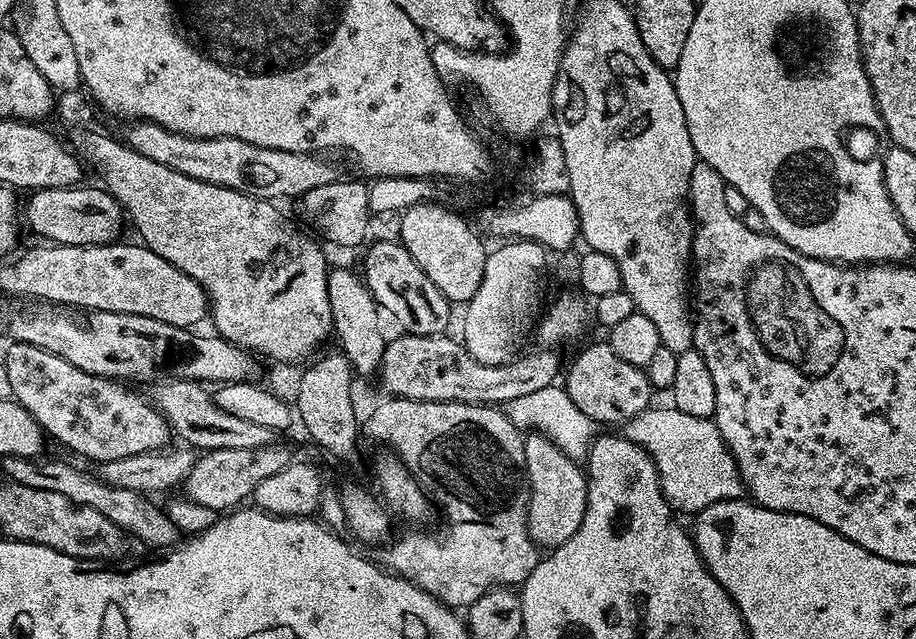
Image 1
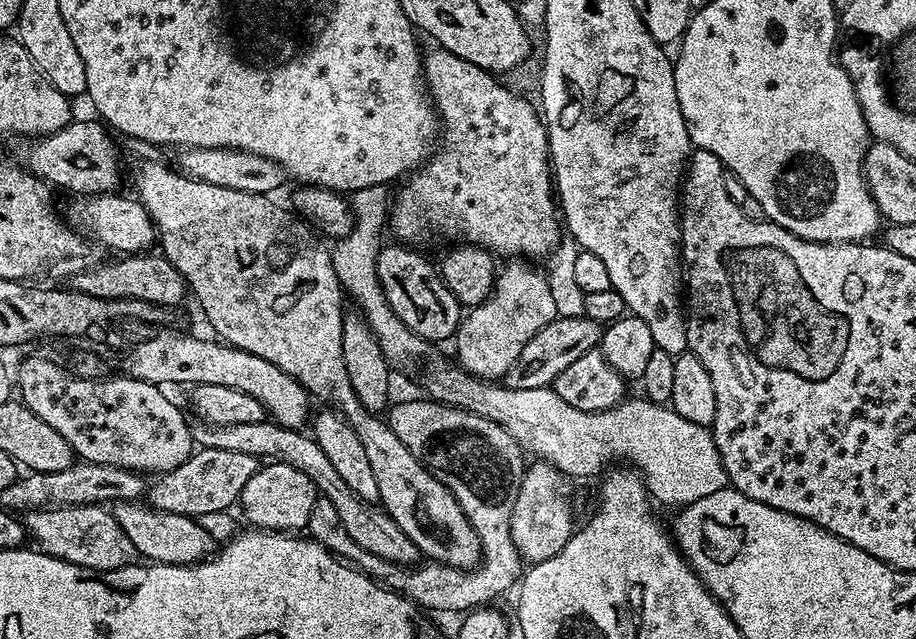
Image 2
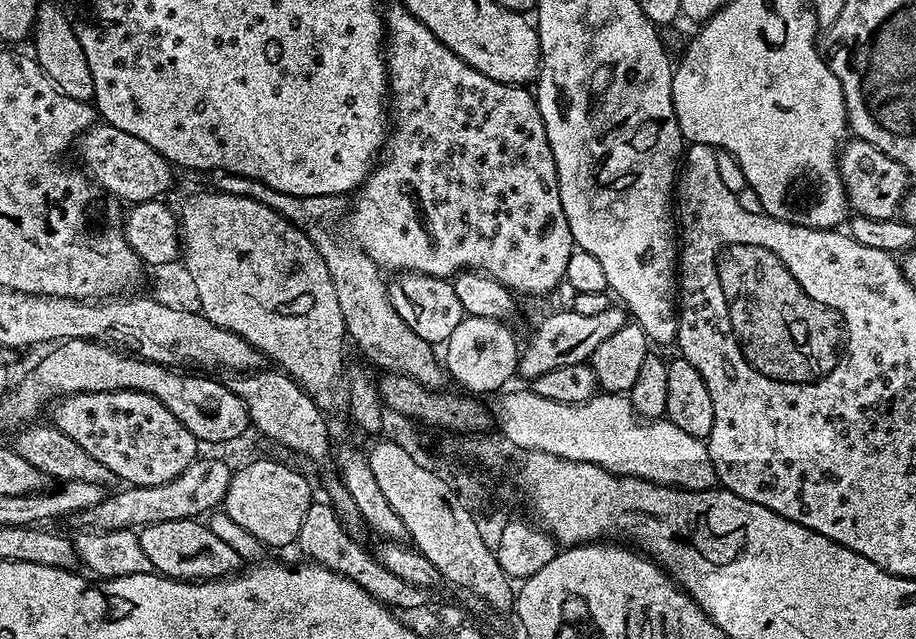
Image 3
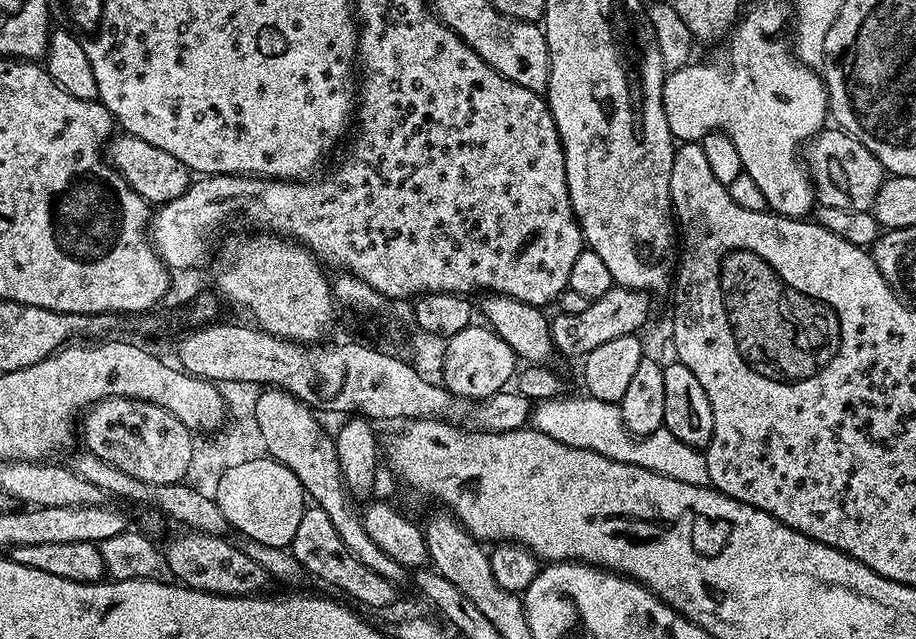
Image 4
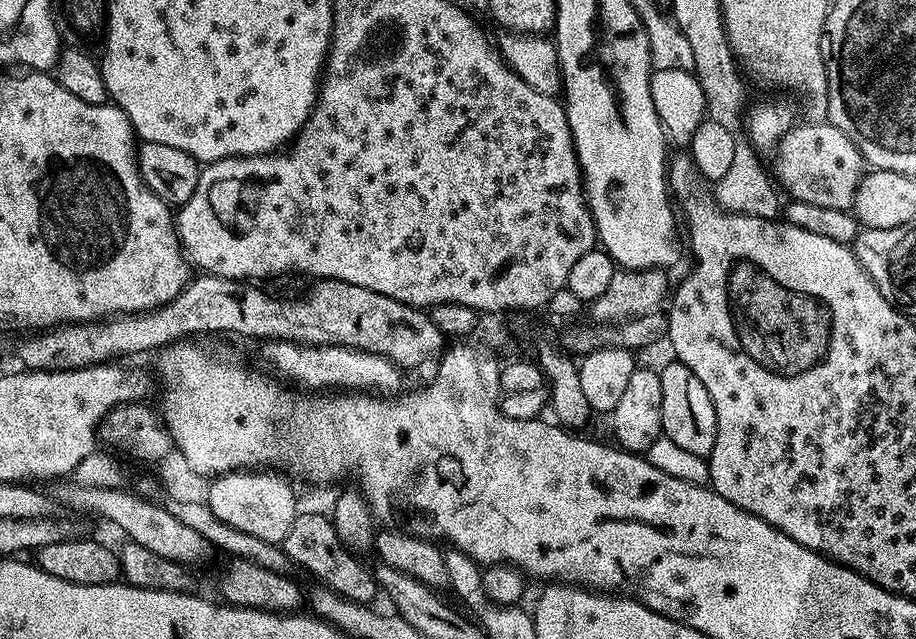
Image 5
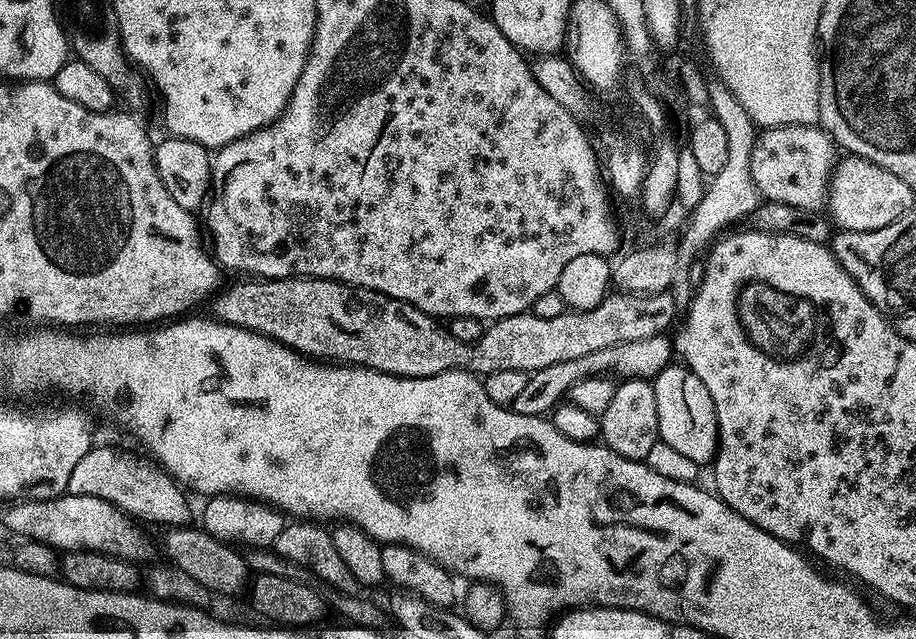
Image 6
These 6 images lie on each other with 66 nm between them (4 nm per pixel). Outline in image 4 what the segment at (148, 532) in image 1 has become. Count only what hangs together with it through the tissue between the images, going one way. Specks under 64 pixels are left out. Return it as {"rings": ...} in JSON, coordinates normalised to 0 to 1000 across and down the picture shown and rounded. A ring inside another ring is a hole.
{"rings":[[[209,829],[198,831],[198,839],[192,839],[178,859],[179,873],[189,903],[200,919],[211,920],[217,926],[228,926],[235,933],[278,933],[289,925],[288,919],[295,914],[295,903],[290,892],[286,892],[286,886],[282,886],[282,879],[277,879],[277,873],[273,873],[273,867],[266,864],[265,856],[252,851],[252,844],[243,839],[230,839],[229,836],[221,836],[219,833],[211,833]]]}

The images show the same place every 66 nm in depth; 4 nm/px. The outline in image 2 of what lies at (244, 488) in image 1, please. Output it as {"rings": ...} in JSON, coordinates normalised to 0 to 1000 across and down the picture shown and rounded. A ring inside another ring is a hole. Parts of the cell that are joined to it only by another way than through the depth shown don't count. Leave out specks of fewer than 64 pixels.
{"rings":[[[215,700],[203,723],[178,740],[168,757],[159,764],[159,787],[174,801],[199,804],[216,811],[221,804],[248,801],[261,784],[264,767],[273,748],[286,731],[285,721],[273,710],[257,704]]]}

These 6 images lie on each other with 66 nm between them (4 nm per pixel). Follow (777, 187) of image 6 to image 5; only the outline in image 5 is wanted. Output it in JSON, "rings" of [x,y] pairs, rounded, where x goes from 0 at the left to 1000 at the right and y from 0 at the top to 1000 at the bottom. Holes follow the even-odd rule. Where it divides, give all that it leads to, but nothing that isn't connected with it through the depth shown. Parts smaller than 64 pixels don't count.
{"rings":[[[871,194],[861,199],[847,222],[845,275],[850,293],[857,302],[860,299],[866,313],[889,316],[889,322],[906,322],[910,329],[929,327],[937,291],[945,274],[943,243],[908,194]]]}

